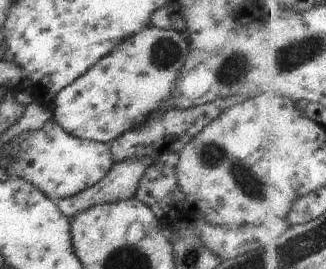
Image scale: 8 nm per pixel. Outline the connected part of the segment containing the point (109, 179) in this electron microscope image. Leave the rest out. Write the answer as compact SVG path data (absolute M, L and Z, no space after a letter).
M154 156L115 163L102 181L55 204L71 221L76 213L89 207L128 200L134 197L140 178L152 162Z

